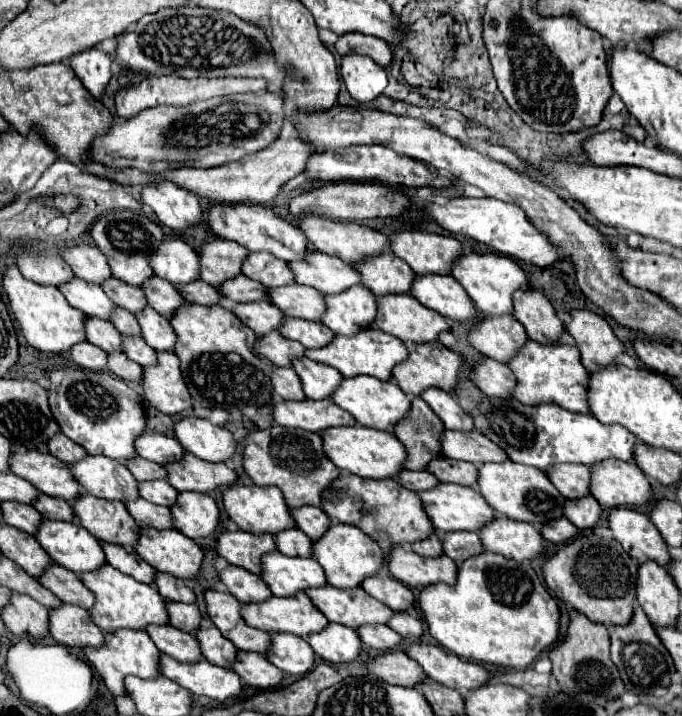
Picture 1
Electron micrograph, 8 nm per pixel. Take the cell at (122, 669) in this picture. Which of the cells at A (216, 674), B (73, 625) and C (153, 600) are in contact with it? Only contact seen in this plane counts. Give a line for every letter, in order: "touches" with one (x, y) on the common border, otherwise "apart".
A: touches (159, 665)
B: touches (97, 647)
C: touches (125, 629)

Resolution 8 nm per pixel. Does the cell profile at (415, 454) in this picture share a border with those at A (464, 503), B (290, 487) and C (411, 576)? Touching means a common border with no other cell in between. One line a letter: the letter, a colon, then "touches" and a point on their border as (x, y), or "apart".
A: apart
B: apart
C: apart

